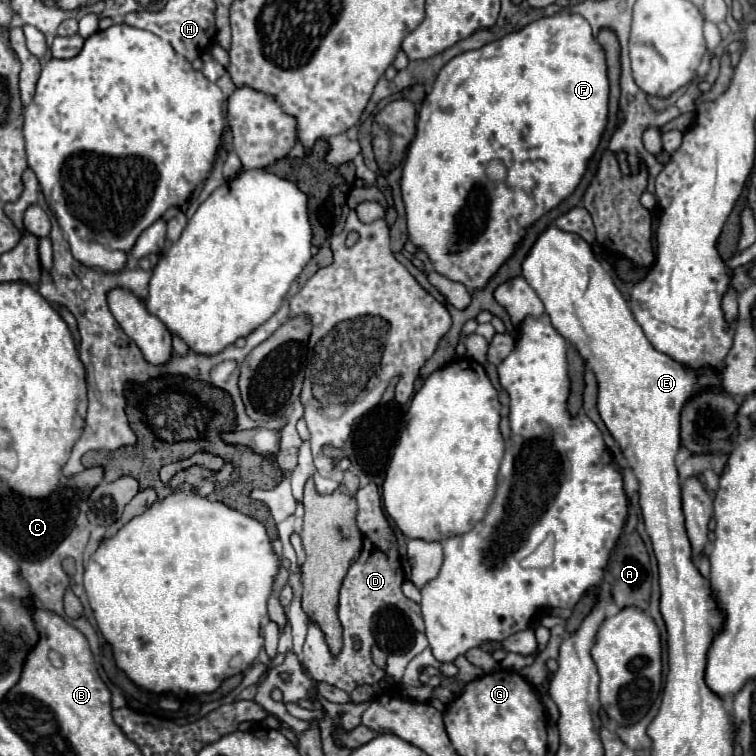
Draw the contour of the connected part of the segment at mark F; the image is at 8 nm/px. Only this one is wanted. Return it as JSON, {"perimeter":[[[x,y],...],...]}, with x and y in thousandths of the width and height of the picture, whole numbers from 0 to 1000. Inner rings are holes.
{"perimeter":[[[745,16],[745,19],[726,21],[726,24],[716,24],[710,29],[697,32],[687,42],[676,42],[657,56],[642,58],[634,66],[612,69],[612,71],[602,74],[599,79],[594,79],[583,90],[583,95],[573,111],[573,119],[562,127],[562,132],[557,138],[554,159],[552,159],[552,177],[541,193],[541,201],[538,201],[538,209],[533,217],[533,233],[530,233],[530,257],[533,257],[533,267],[536,267],[536,280],[538,280],[541,317],[567,339],[573,357],[578,362],[589,365],[591,370],[612,376],[620,384],[620,389],[639,384],[644,378],[644,373],[652,368],[652,362],[657,362],[657,357],[681,336],[684,325],[692,320],[692,315],[697,310],[697,302],[705,299],[729,275],[739,272],[753,257],[758,257],[758,251],[769,241],[774,222],[776,222],[776,209],[784,206],[784,201],[795,185],[795,177],[800,172],[800,164],[803,164],[803,132],[806,132],[806,108],[803,108],[800,71],[798,71],[795,61],[787,56],[779,29],[766,19]],[[647,212],[668,214],[668,220],[673,222],[668,241],[655,243],[655,241],[644,238],[642,220]]]}

